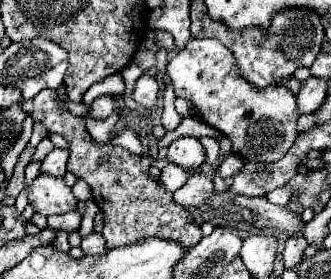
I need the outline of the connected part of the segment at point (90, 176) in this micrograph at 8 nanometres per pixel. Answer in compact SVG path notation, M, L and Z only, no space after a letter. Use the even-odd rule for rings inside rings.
M45 89L32 100L24 100L22 106L34 121L42 123L49 132L58 133L69 142L71 158L67 168L91 186L93 200L105 214L103 236L107 240L107 248L127 246L147 236L177 240L183 248L199 244L203 234L201 228L191 220L191 214L183 206L173 202L171 192L167 192L157 180L151 180L147 176L151 158L135 156L125 148L93 142L93 138L85 130L83 118L77 118L71 112L61 112L57 98L56 90ZM103 156L107 156L105 162L101 162Z

